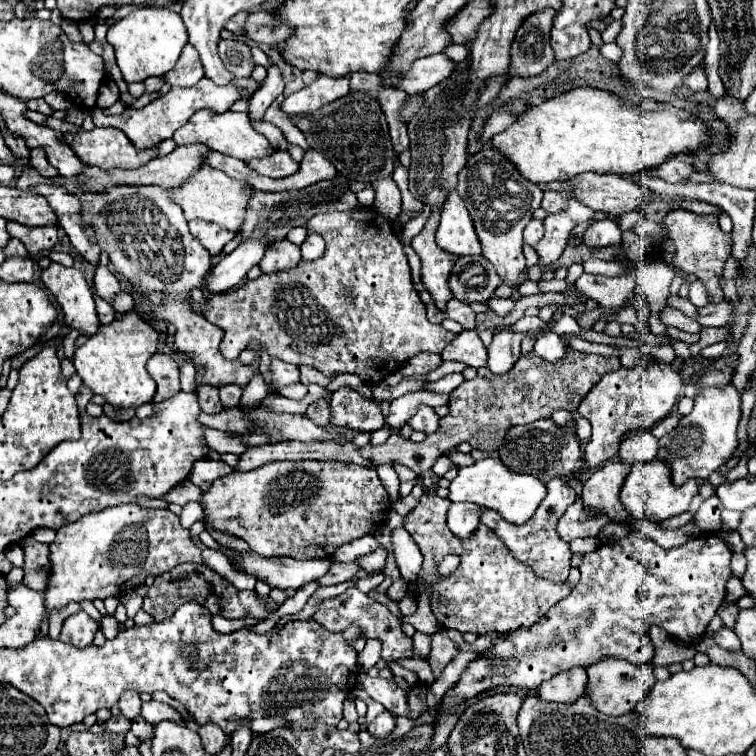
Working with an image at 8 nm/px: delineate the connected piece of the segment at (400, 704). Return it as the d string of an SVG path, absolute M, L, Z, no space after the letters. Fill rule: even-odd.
M359 673L359 683L363 683L363 691L379 701L381 705L385 705L387 711L395 713L395 715L409 715L409 707L407 707L407 693L393 681L393 679L381 679L381 677L371 677L367 673Z

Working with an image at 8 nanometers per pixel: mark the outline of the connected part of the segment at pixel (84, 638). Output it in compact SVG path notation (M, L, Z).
M79 611L65 619L59 639L65 643L71 643L75 647L87 647L93 641L97 629L99 629L97 621L91 619L85 611Z

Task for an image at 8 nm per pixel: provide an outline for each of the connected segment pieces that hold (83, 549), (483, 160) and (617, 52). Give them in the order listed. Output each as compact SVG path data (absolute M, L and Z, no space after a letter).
M121 503L107 507L99 513L83 515L75 523L67 523L57 531L55 541L51 547L51 587L47 587L45 603L47 609L63 607L71 601L83 601L83 599L105 599L107 595L125 595L129 589L139 587L145 583L147 575L161 575L165 571L171 571L175 565L191 561L199 563L201 551L193 545L189 531L181 527L179 517L173 515L169 509L145 509L133 503Z
M485 145L475 155L469 155L465 167L459 173L457 191L463 195L463 201L467 203L467 209L473 217L473 225L483 247L483 257L493 263L503 281L509 285L521 283L525 271L523 229L529 223L533 211L541 205L541 187L525 179L497 147Z
M605 43L603 47L601 47L601 55L605 57L605 59L609 59L609 61L619 61L621 59L621 55L623 55L623 51L619 49L619 45L617 43Z

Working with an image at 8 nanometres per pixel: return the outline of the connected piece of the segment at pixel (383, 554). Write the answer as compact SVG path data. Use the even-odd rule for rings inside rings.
M377 547L373 553L361 557L361 568L365 571L383 571L381 567L385 565L387 559L387 551L383 547Z

